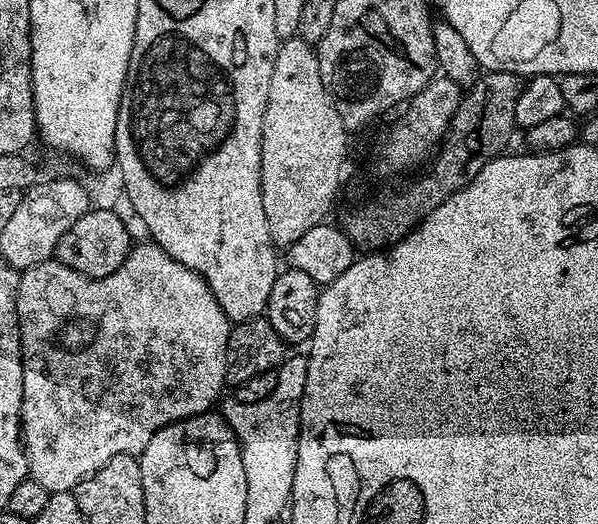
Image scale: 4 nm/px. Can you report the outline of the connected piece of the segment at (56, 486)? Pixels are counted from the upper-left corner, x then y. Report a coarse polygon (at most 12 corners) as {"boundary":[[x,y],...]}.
{"boundary":[[154,242],[19,277],[30,479],[208,411],[232,321]]}

